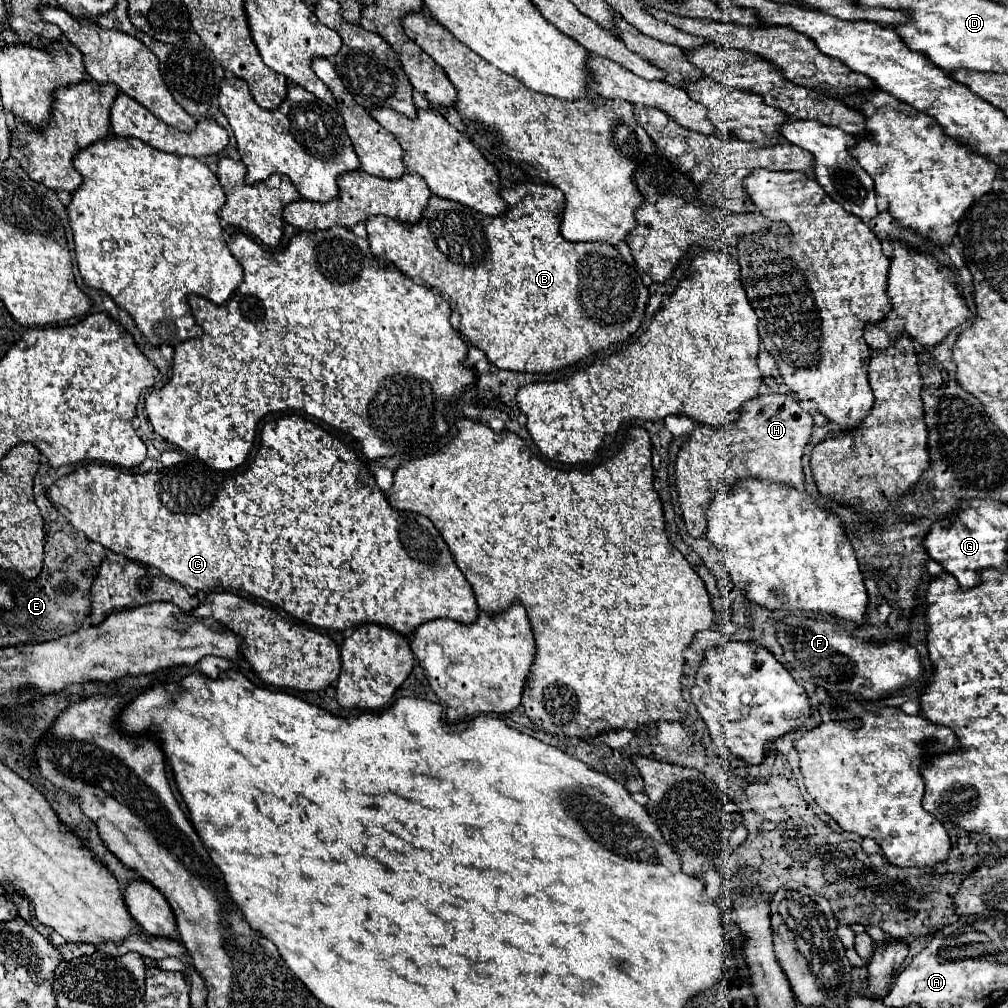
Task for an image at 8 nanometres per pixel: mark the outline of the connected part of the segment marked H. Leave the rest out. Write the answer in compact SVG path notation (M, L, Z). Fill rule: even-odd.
M781 392L759 396L753 402L743 404L741 410L741 418L723 428L697 424L693 436L677 454L675 478L679 488L679 502L687 532L693 538L705 536L707 504L723 486L733 486L735 482L757 478L787 484L795 490L805 490L801 458L813 432L811 414L799 406L797 398Z

